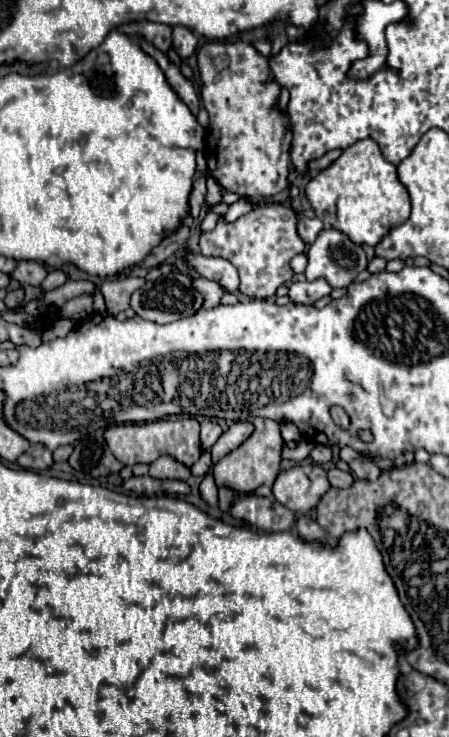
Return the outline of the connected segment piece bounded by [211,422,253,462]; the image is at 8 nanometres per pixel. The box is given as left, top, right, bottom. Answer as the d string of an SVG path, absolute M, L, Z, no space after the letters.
M235 422L235 424L231 424L229 430L223 432L221 438L217 440L217 444L213 444L213 448L211 448L213 462L221 460L221 456L225 456L231 450L239 448L251 434L253 434L253 424L251 422Z

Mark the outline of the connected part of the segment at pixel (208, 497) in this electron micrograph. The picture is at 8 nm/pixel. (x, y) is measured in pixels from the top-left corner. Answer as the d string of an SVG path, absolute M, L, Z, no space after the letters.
M211 472L201 482L201 498L213 508L217 506L217 484L215 484L215 478Z

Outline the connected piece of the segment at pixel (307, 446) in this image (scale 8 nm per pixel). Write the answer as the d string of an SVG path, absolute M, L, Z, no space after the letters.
M303 441L298 444L295 450L291 450L291 448L283 448L283 458L291 458L291 460L295 460L295 462L301 462L301 460L305 460L305 458L309 457L312 449L315 444L313 442Z

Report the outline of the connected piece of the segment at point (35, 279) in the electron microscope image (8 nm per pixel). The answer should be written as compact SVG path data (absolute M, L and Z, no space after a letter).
M25 260L19 262L17 268L11 272L11 278L23 286L39 286L45 276L47 276L47 270L43 264L25 262Z

